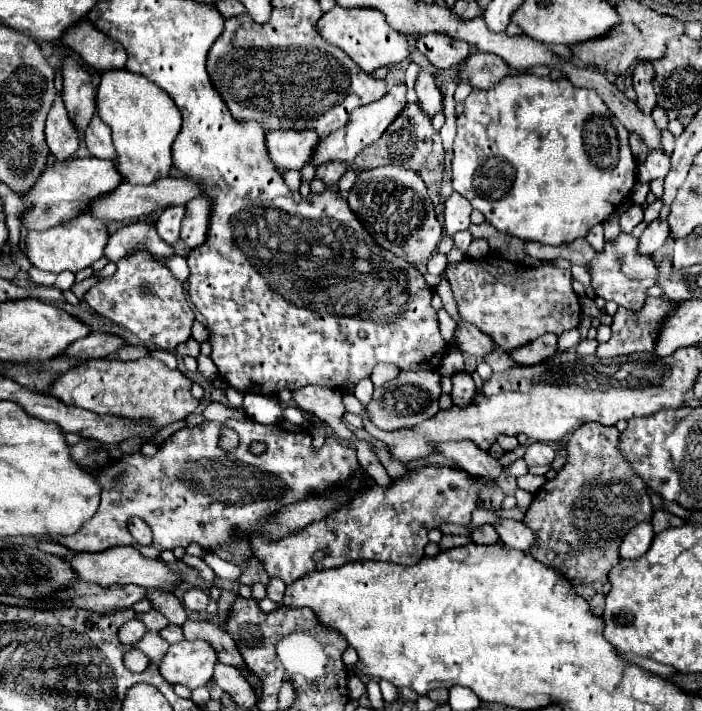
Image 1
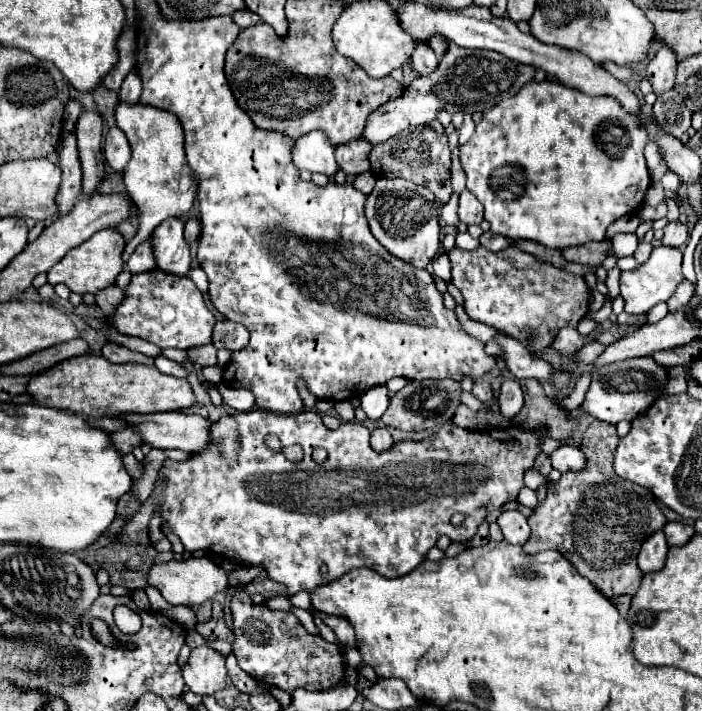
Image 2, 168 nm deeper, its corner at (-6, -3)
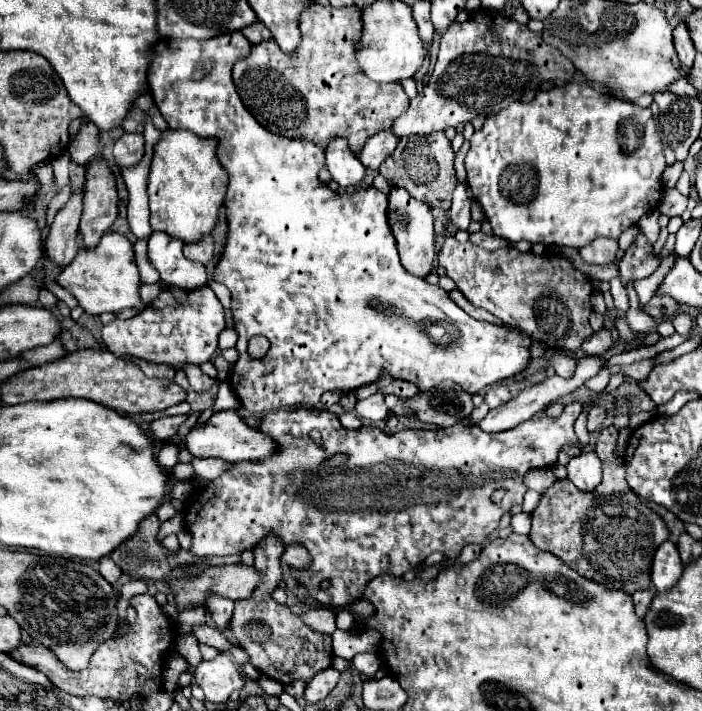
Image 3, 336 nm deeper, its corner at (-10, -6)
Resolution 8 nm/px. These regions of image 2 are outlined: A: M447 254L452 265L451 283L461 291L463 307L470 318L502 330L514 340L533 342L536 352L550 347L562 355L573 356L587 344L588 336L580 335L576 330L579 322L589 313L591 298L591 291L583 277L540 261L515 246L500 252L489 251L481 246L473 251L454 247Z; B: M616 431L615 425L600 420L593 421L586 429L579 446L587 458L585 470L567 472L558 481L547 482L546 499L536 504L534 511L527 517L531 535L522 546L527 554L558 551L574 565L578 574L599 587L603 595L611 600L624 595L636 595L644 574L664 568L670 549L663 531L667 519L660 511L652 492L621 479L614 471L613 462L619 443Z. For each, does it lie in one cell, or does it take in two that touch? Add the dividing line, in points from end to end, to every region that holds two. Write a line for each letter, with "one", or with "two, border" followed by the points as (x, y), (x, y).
A: two, border (575, 328), (573, 326), (564, 326), (555, 336), (551, 347)
B: two, border (662, 530), (656, 530), (641, 545), (637, 552), (636, 565), (645, 573)

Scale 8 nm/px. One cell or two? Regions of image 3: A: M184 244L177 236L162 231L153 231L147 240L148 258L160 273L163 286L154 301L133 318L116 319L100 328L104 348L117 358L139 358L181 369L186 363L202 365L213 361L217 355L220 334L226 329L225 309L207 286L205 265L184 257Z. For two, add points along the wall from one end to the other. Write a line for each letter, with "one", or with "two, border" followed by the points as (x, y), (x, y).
A: two, border (163, 285), (175, 285), (186, 289), (206, 285)

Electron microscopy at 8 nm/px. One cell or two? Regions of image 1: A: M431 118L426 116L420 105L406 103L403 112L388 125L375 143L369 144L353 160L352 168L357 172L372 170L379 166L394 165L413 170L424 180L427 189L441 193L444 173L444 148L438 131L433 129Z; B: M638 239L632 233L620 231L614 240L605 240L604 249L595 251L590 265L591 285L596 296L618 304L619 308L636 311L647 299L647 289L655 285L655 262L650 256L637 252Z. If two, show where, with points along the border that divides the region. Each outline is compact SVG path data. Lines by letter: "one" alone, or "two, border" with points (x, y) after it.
A: one
B: one

